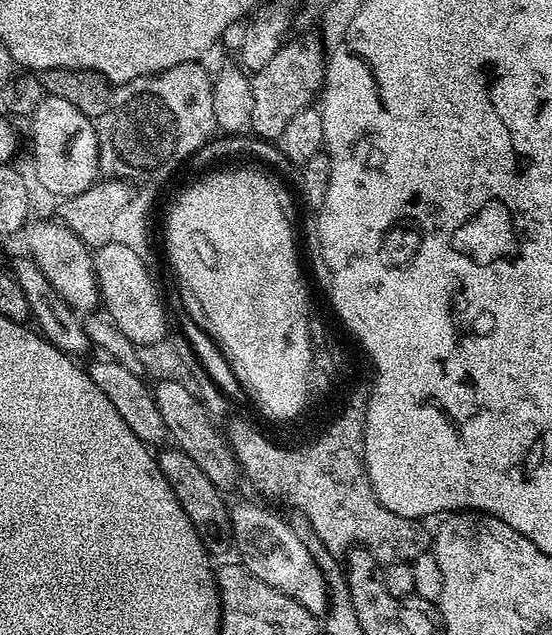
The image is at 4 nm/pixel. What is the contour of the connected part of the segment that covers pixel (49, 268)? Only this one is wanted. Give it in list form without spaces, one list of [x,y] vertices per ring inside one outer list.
[[[41,218],[38,222],[30,221],[24,227],[23,237],[29,241],[28,257],[43,268],[43,276],[51,280],[51,288],[67,300],[67,304],[78,312],[98,309],[101,287],[97,281],[97,273],[93,267],[94,251],[60,220],[52,222],[49,218]]]

